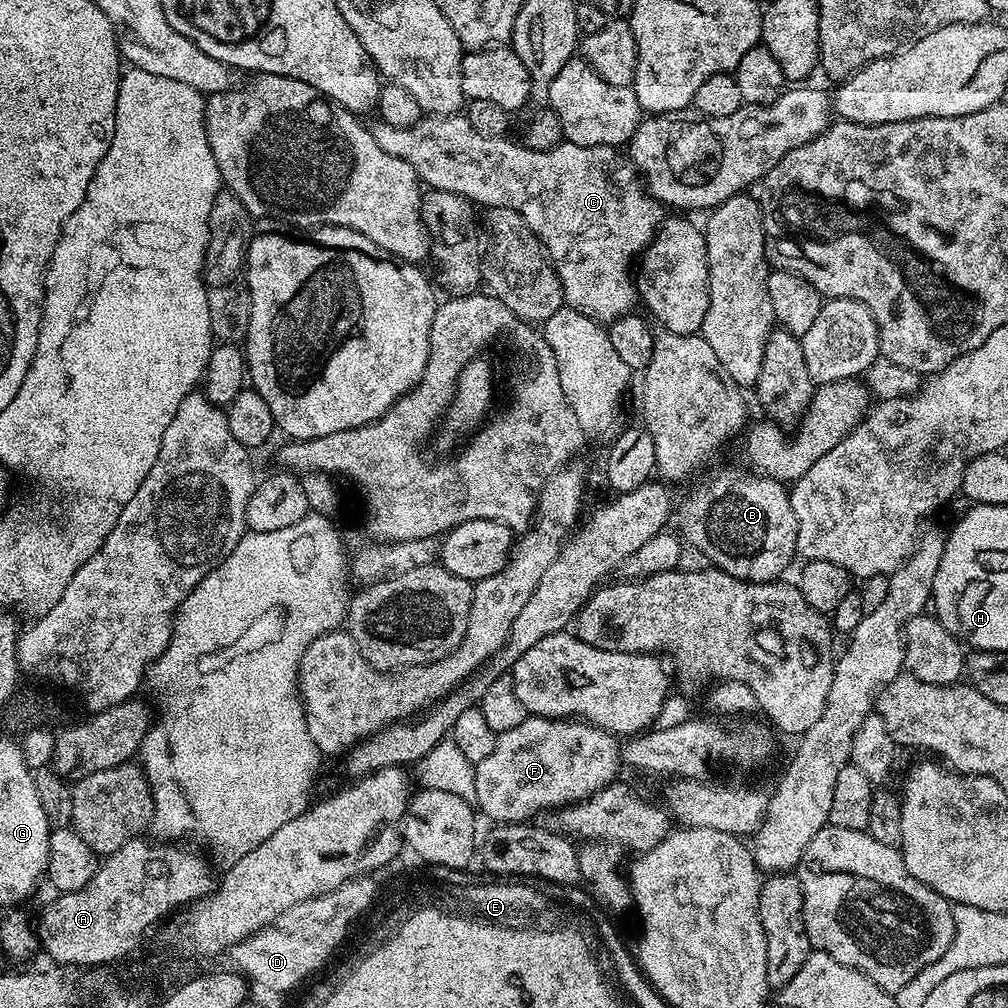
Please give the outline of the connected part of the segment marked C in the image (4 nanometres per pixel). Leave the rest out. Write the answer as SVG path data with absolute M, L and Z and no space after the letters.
M464 114L450 116L425 115L414 126L399 128L383 122L371 125L374 142L400 158L414 169L417 177L436 192L449 192L465 196L473 205L485 204L485 209L513 208L519 219L525 220L535 234L562 282L564 302L597 322L611 322L627 316L638 304L638 289L634 283L634 265L638 257L656 237L666 219L665 205L649 196L647 191L623 192L608 177L607 148L587 148L562 143L554 150L535 152L523 143L503 140L500 136L487 136L472 128Z

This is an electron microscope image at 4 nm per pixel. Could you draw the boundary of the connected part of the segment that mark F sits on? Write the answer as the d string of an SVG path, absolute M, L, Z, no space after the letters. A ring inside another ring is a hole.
M528 715L522 726L506 730L496 737L496 745L487 758L475 764L475 789L477 800L475 807L492 819L492 822L524 822L535 812L544 812L563 808L566 804L575 804L593 796L607 784L617 779L616 771L622 768L621 741L605 728L579 718L549 718Z

